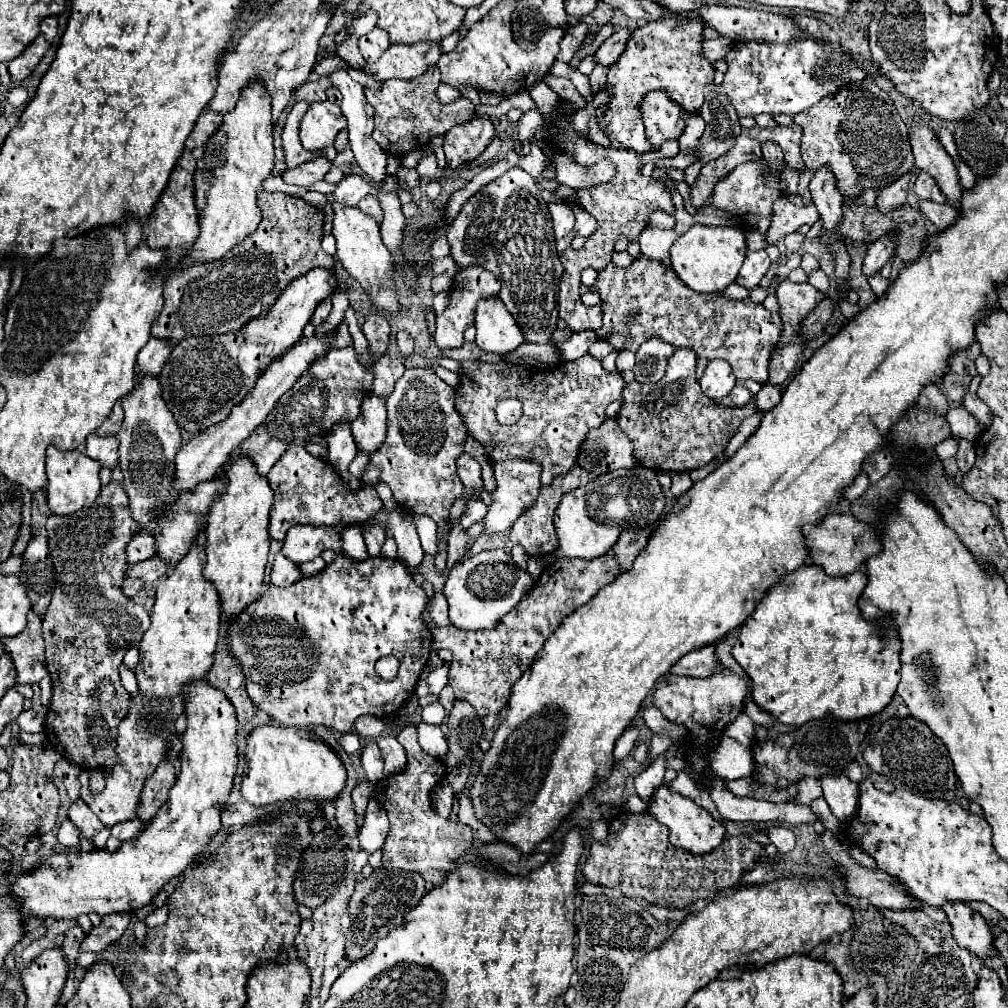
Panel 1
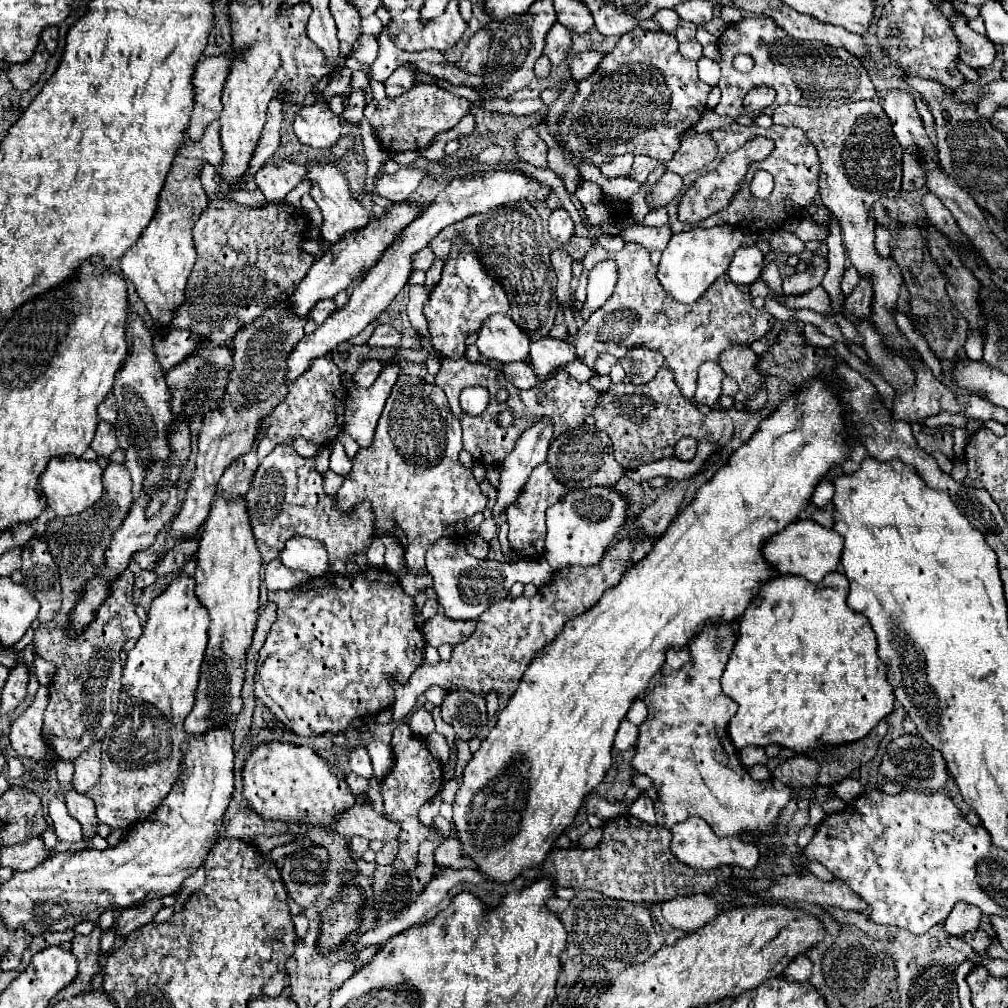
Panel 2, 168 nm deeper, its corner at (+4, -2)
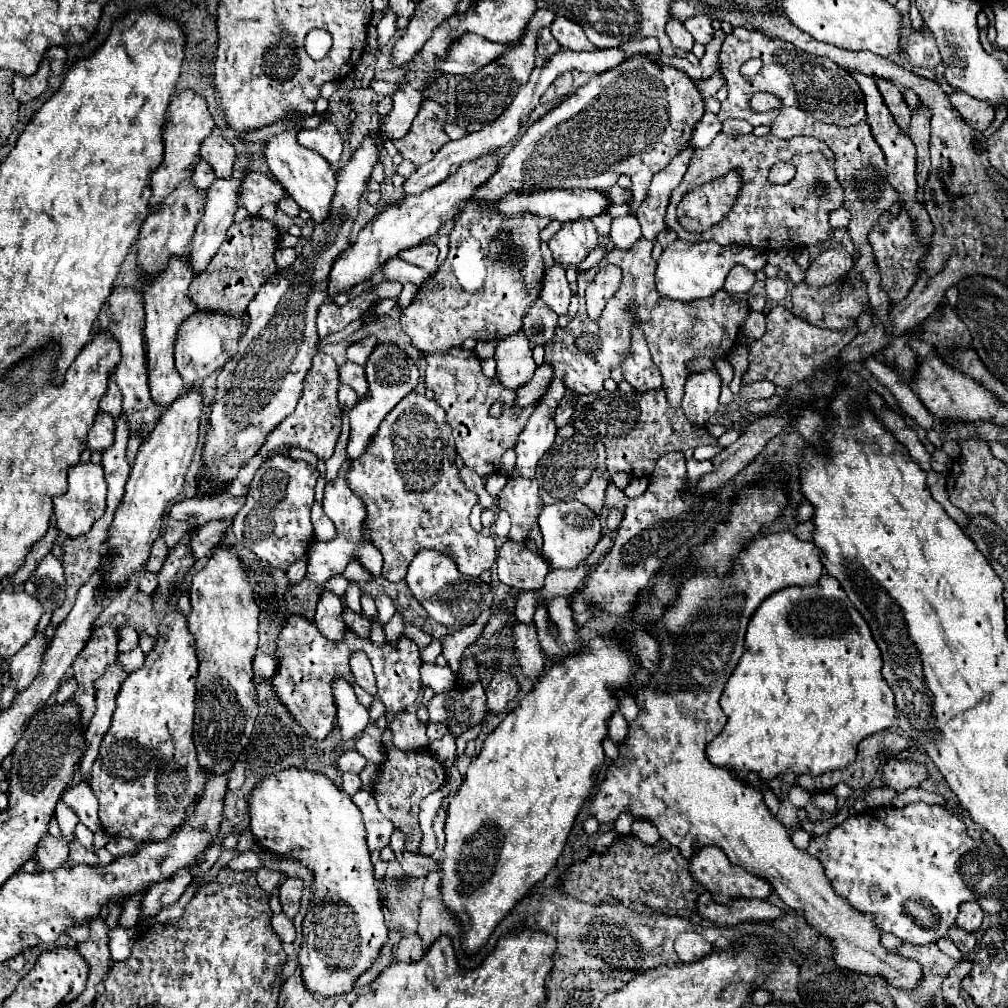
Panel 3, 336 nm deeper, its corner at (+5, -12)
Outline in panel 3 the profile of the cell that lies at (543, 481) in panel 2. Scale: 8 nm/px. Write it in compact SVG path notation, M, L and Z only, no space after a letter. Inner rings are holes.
M509 478L505 488L499 492L499 508L511 516L509 540L525 544L537 516L543 510L539 496L539 482L527 478Z

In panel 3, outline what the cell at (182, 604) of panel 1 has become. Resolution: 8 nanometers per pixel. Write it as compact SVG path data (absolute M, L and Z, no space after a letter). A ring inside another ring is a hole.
M173 608L163 618L155 648L145 656L143 666L129 672L121 684L111 728L92 767L90 785L99 800L101 826L109 836L125 836L135 842L165 840L185 820L185 808L201 794L205 776L201 776L193 741L196 678L197 650L193 646L193 634L189 634L187 616L179 608Z

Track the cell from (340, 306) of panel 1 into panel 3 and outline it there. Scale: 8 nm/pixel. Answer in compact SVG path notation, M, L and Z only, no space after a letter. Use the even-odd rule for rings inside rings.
M283 132L267 142L265 150L267 166L269 172L281 182L281 186L287 190L287 194L311 214L311 220L315 224L327 222L331 214L331 204L333 204L333 194L335 194L335 172L331 169L330 164L317 152L307 150L297 144L295 132Z

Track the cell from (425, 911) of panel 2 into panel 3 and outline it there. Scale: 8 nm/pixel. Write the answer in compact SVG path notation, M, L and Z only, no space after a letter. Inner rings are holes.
M409 934L403 938L403 942L399 942L397 946L397 960L419 960L423 956L423 946L421 946L421 938L419 934Z

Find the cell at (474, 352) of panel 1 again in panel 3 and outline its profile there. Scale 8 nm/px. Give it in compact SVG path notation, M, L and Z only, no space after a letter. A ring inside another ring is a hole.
M343 382L339 384L339 404L343 406L343 408L351 408L353 404L357 404L357 400L359 400L359 396L349 388L349 386L345 386Z

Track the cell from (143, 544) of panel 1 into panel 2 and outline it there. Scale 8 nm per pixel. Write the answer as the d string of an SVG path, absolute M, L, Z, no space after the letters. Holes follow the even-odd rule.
M160 533L156 542L146 550L146 552L138 552L138 556L134 556L134 562L142 568L142 570L152 570L154 562L162 556L165 545L165 535Z

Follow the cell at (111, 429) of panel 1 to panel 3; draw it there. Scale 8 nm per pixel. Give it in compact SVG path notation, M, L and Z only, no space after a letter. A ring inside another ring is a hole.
M109 380L109 390L107 390L105 398L101 398L101 402L99 402L99 412L111 414L113 418L117 418L117 414L121 414L121 392L113 380Z

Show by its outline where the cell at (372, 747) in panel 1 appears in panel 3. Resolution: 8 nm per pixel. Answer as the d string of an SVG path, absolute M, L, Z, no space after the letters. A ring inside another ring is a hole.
M347 750L341 758L339 758L339 768L341 772L351 772L351 774L361 774L361 770L365 768L367 760L357 752L357 750Z

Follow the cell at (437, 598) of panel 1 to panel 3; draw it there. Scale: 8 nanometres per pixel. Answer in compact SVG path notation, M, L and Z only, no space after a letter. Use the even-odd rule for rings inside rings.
M487 611L485 614L481 614L481 616L477 618L477 622L473 622L471 626L463 626L463 628L459 628L459 630L453 630L453 632L449 632L449 634L441 640L441 646L443 646L443 652L441 652L441 654L445 656L445 660L447 660L447 664L449 664L449 668L451 668L453 672L459 670L461 656L463 656L465 648L479 638L479 634L483 632L483 628L485 628L485 624L487 624L487 620L489 620L490 617L491 612Z

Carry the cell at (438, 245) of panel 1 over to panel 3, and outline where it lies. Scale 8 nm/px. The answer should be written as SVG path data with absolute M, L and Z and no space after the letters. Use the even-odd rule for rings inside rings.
M391 258L385 262L385 266L381 268L385 280L397 280L401 284L407 284L407 282L413 282L417 286L421 286L421 282L425 282L425 278L429 274L425 274L425 270L413 266L413 264L407 264L405 260L401 258Z

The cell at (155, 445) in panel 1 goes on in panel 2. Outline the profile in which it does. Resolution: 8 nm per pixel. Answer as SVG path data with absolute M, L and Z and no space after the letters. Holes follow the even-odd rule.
M130 308L128 310L128 322L126 322L126 342L128 342L128 356L124 362L124 368L116 374L114 380L114 394L118 404L118 418L116 418L116 432L120 448L126 450L126 466L132 474L132 494L134 498L140 496L142 488L142 476L146 474L146 468L154 460L164 460L170 454L170 448L166 444L166 432L172 422L172 410L170 410L170 390L164 382L164 370L154 354L154 336L144 324L144 320Z

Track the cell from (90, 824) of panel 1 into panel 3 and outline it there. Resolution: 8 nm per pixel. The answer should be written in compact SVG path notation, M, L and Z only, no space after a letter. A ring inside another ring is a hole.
M79 782L75 786L71 786L65 794L63 794L63 802L73 808L73 812L79 816L79 820L93 832L97 832L101 828L99 818L97 818L97 798L91 790L91 786L87 782Z

